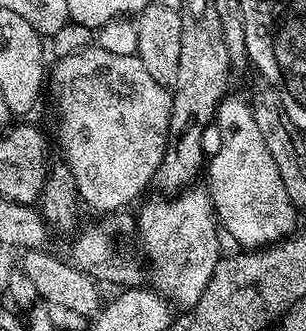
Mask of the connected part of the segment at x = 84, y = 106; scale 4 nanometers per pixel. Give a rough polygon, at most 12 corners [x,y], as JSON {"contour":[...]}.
{"contour":[[136,55],[53,62],[83,206],[125,210],[166,154],[171,90]]}

